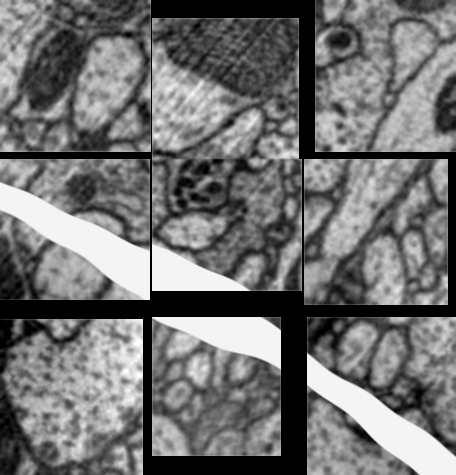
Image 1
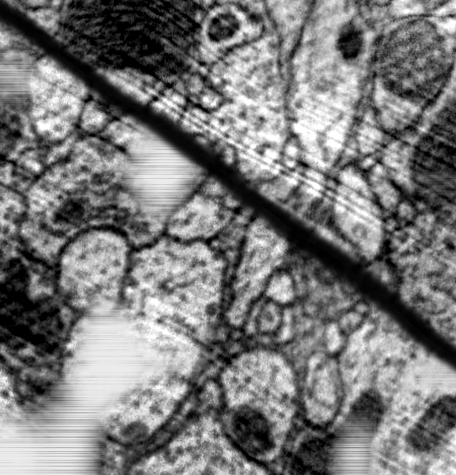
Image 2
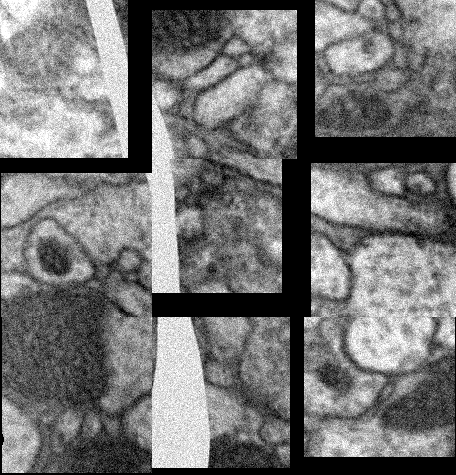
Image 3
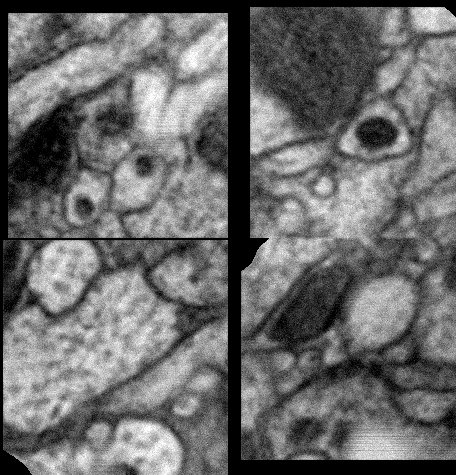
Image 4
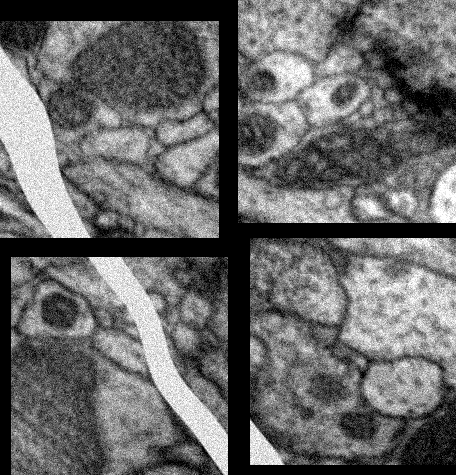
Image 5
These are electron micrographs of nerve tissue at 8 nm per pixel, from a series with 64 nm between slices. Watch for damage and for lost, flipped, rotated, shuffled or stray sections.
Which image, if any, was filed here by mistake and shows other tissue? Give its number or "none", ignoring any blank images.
none

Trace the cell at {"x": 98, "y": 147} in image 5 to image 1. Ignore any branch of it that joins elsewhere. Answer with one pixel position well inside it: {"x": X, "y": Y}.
{"x": 416, "y": 200}

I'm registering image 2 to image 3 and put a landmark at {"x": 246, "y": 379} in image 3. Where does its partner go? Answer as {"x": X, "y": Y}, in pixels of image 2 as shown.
{"x": 85, "y": 142}

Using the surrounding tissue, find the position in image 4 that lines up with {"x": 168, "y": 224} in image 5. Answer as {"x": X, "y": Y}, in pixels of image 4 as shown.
{"x": 118, "y": 34}

